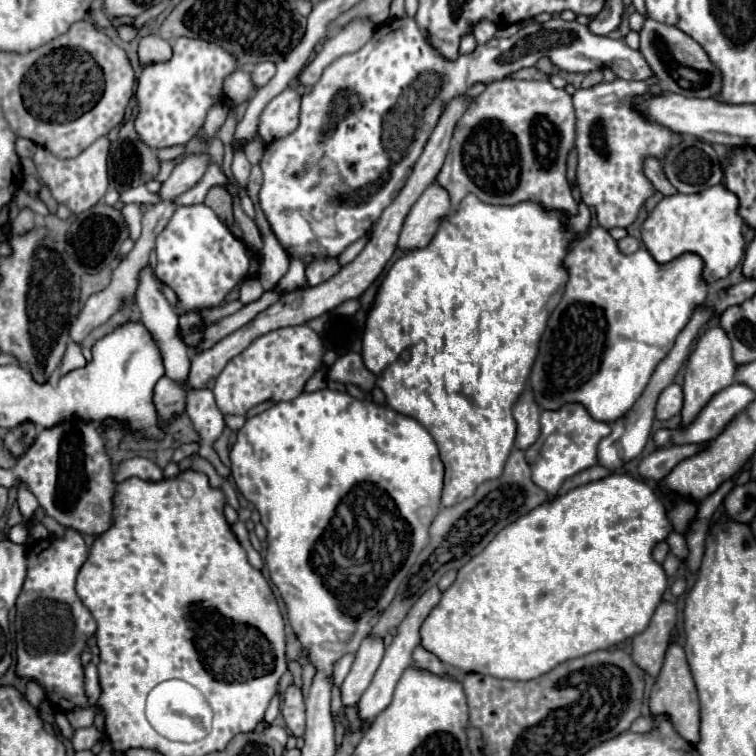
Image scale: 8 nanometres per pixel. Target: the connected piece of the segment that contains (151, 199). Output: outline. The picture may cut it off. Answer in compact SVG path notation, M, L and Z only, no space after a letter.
M139 185L135 189L129 189L129 191L123 191L121 197L119 197L121 203L141 203L141 205L155 205L159 201L159 195L155 193L149 193L145 185Z

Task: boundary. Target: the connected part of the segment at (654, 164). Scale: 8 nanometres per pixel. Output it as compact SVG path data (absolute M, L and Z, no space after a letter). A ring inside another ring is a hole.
M647 159L647 161L643 163L643 171L645 171L647 179L655 185L655 189L657 189L661 195L669 197L669 195L675 195L675 193L677 193L677 189L667 181L667 177L665 177L665 173L663 173L663 167L661 167L661 163L659 163L657 159Z

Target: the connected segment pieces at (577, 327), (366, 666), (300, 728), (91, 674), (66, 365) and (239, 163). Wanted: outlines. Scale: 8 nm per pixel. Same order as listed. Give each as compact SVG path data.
M595 227L563 259L563 267L569 273L569 281L561 301L549 315L529 375L529 389L543 411L561 409L567 403L581 403L595 421L613 423L641 397L657 363L669 353L677 333L687 325L691 309L707 299L709 287L701 281L703 261L693 253L685 253L667 265L657 265L645 247L625 255L609 231Z
M367 637L361 643L359 651L355 653L353 667L341 685L343 707L353 707L359 701L359 697L363 695L363 691L367 689L367 685L371 683L371 679L379 667L383 653L385 653L385 647L383 647L381 639Z
M295 685L287 687L283 703L281 703L281 715L285 719L287 729L295 737L301 737L305 731L305 703L303 703L299 687L295 687Z
M89 663L85 667L85 691L91 703L97 703L101 697L101 685L99 685L99 673L97 673L97 665Z
M69 343L59 373L61 373L61 375L63 375L63 373L69 373L69 371L73 371L73 369L77 369L77 367L83 367L85 363L87 363L87 361L85 361L85 357L81 355L81 347L79 347L77 343Z
M239 151L239 153L233 157L231 169L233 169L233 177L235 177L237 185L239 185L239 187L247 187L247 183L249 183L249 173L251 173L251 163L247 161L245 153Z

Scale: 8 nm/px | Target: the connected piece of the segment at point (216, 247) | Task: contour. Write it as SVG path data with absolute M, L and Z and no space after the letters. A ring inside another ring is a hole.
M179 205L169 225L157 235L155 243L157 277L167 283L185 309L215 307L225 295L247 277L247 247L237 241L229 227L207 205Z

